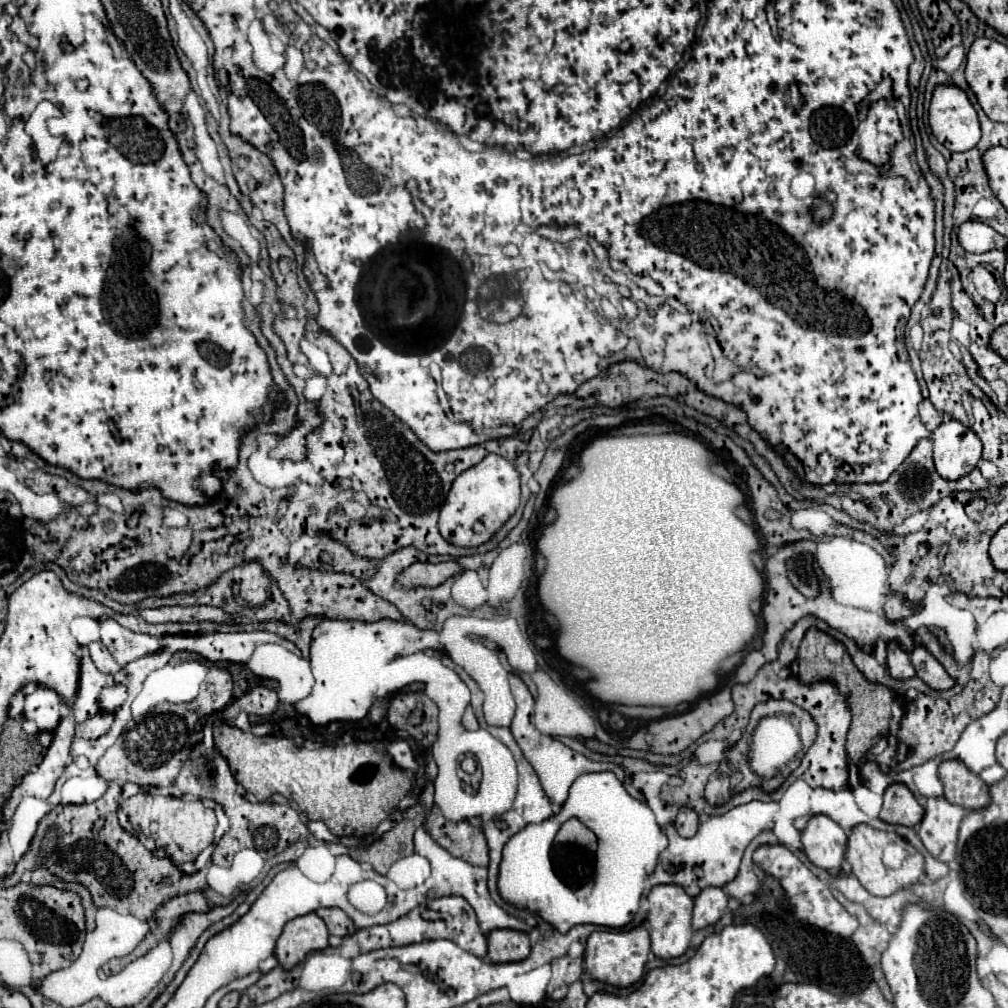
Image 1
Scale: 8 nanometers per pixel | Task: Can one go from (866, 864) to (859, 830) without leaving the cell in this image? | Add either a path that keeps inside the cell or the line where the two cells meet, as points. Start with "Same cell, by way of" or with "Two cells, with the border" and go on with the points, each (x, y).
Same cell, by way of (864, 847)

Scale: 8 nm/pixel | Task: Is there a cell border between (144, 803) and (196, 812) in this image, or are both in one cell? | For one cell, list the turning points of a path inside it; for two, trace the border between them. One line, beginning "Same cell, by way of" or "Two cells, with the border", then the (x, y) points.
Same cell, by way of (171, 819)

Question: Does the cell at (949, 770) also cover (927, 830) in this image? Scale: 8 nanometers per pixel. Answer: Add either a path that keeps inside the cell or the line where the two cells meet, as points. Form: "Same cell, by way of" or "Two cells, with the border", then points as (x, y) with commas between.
Two cells, with the border (943, 796), (950, 803), (953, 803), (954, 805), (960, 805), (960, 807), (963, 807), (966, 811)

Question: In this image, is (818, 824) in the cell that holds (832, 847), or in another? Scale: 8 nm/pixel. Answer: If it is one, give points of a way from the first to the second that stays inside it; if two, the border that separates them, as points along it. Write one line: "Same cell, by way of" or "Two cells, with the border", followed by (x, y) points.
Same cell, by way of (828, 834)

